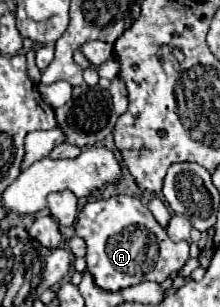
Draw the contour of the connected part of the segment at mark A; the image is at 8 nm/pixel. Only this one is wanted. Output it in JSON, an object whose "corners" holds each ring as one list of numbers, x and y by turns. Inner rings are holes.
{"corners":[[127,195,89,199,77,217,75,231,87,243,87,269,105,291,119,291,141,281,161,283,189,259,189,241,173,243,151,211]]}

